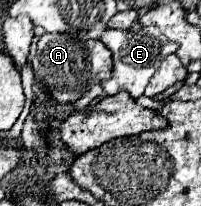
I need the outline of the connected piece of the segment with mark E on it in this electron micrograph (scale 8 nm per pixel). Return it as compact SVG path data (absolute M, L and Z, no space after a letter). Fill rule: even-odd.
M136 22L134 28L124 30L124 32L122 30L108 30L100 40L112 50L112 56L114 56L112 78L102 82L104 92L106 94L116 94L120 90L126 90L126 92L132 94L132 98L140 98L144 94L144 88L148 86L148 80L158 70L160 60L164 56L176 52L176 48L178 48L172 42L168 42L156 26L142 26L140 22Z

